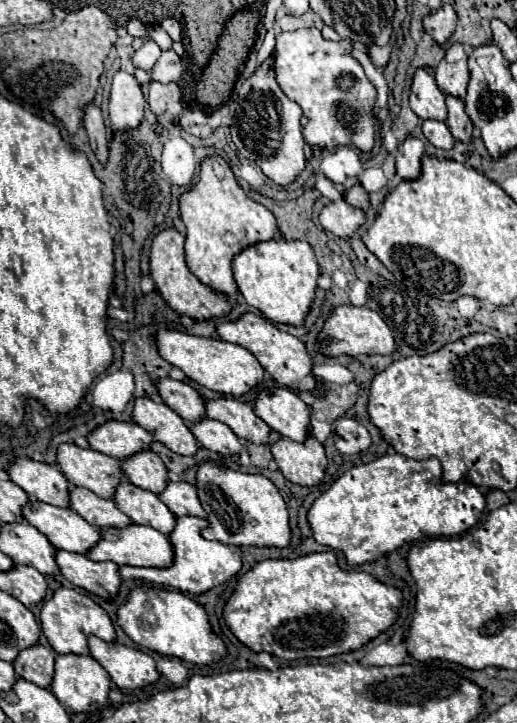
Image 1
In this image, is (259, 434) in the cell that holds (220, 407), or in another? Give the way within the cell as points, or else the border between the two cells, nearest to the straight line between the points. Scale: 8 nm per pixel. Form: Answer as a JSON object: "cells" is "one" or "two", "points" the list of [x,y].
{"cells":"one","points":[[235,422]]}

